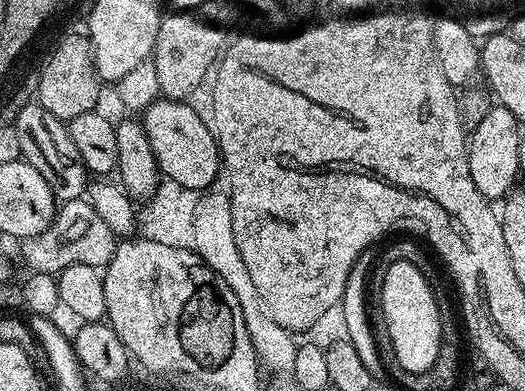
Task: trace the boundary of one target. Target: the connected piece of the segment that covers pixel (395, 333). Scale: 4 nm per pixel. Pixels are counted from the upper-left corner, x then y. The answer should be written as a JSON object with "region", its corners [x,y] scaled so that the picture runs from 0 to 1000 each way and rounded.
{"region":[[[779,660],[758,662],[735,693],[735,706],[724,716],[728,760],[728,808],[739,831],[739,852],[747,872],[747,893],[754,903],[754,923],[771,949],[806,959],[830,926],[842,890],[838,801],[834,798],[830,744],[819,737],[821,716],[800,693]]]}

